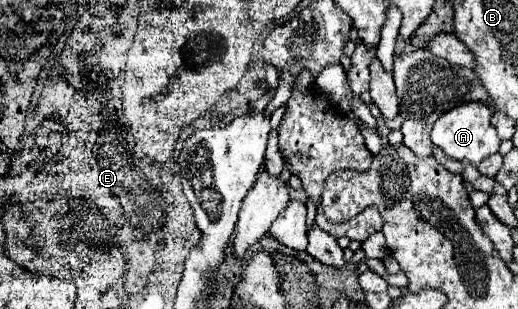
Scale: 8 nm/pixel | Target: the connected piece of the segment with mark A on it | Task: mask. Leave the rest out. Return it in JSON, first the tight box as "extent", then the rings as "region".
{"extent":[431,103,501,165],"region":[[[463,103],[441,115],[431,131],[433,145],[441,147],[447,157],[455,161],[469,161],[473,165],[479,165],[483,159],[499,151],[501,139],[497,135],[497,129],[491,125],[493,111],[485,103]]]}

